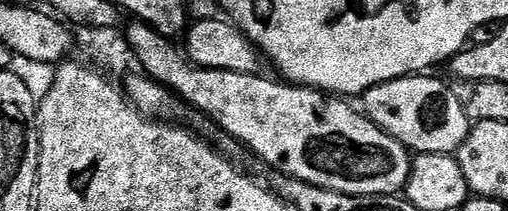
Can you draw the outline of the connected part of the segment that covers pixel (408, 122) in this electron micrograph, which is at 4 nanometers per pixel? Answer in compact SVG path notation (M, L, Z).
M435 74L407 75L374 85L362 96L362 110L370 122L404 144L409 152L451 155L466 141L470 120L459 94L432 75Z

